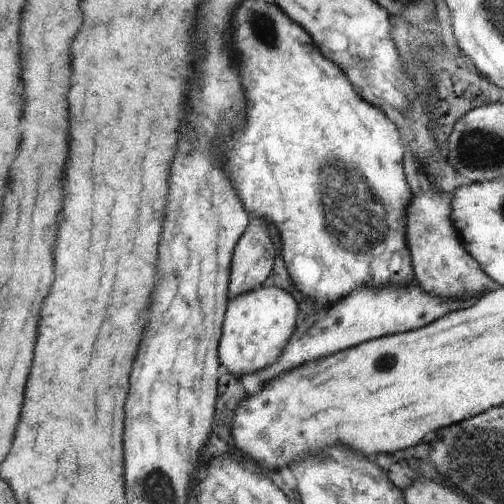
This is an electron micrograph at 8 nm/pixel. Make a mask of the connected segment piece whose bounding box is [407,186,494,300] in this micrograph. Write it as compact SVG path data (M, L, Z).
M431 186L424 191L421 187L416 198L407 205L407 245L411 250L415 282L444 300L470 298L486 290L492 290L494 282L488 278L479 262L464 249L453 221L452 201L442 199L442 192Z

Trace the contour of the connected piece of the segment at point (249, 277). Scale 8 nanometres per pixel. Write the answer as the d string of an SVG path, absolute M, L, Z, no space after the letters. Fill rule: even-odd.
M250 215L251 222L235 247L231 266L231 282L228 294L236 298L244 292L256 290L272 274L274 264L274 246L258 216Z

